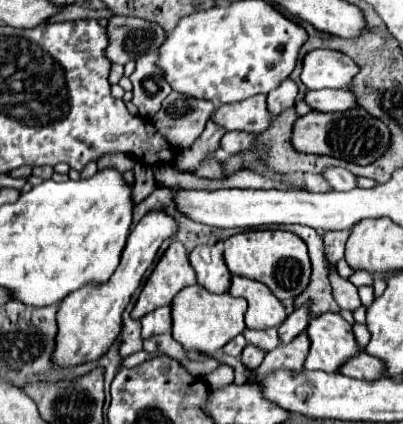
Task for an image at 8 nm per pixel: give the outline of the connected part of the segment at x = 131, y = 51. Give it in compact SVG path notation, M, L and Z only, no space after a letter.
M109 18L107 24L109 44L105 56L113 64L125 66L129 60L137 60L143 54L157 52L157 46L163 44L165 30L157 24L143 22L141 18Z

